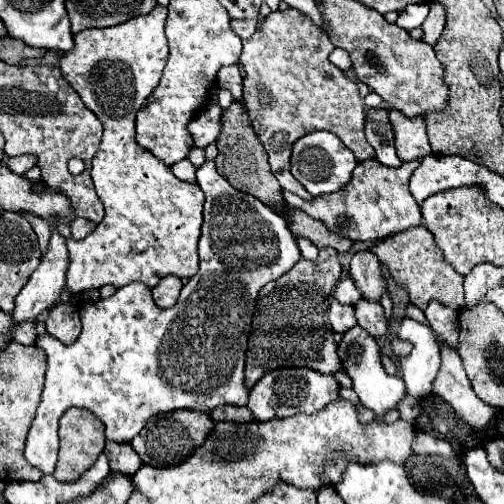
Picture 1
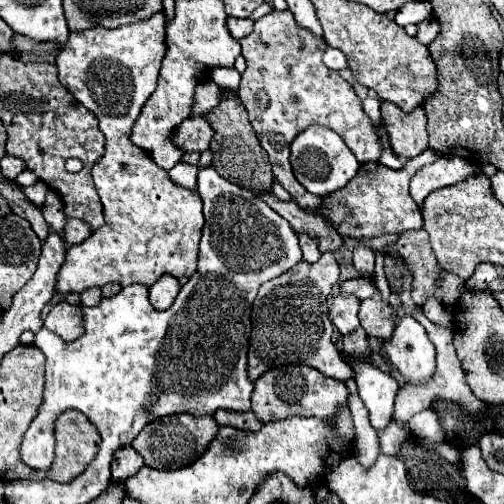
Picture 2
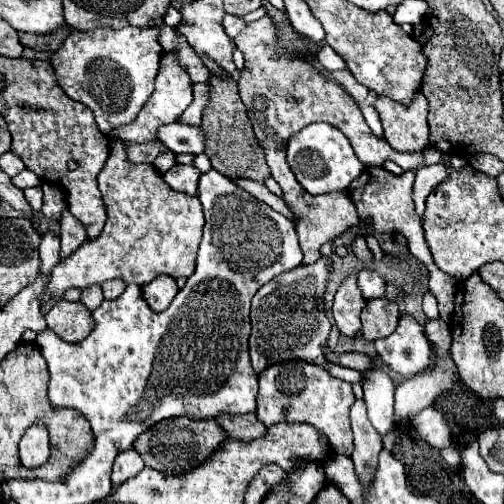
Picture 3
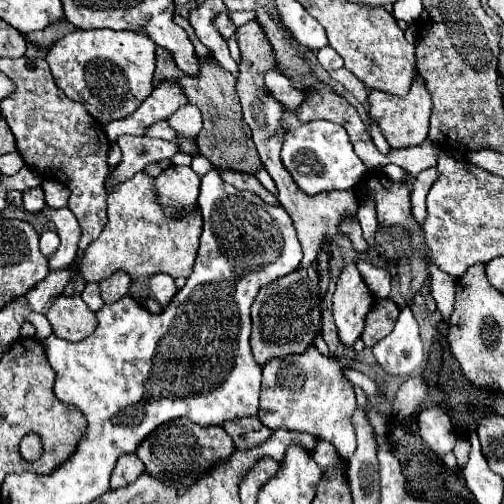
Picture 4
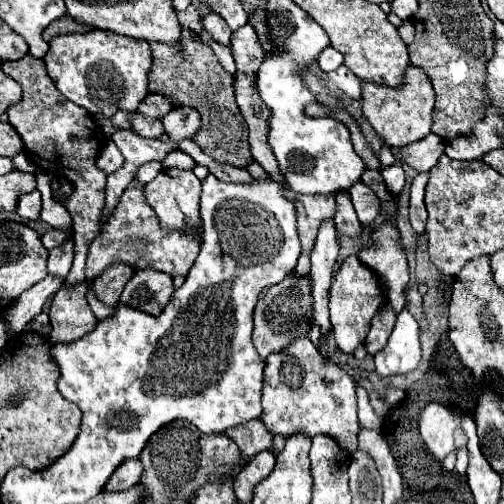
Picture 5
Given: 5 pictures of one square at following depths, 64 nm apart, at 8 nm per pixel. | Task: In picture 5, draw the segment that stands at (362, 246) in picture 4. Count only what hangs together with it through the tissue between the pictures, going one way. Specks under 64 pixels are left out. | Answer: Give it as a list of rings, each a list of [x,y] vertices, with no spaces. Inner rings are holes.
[[[346,190],[336,192],[336,216],[334,216],[334,224],[336,224],[338,234],[352,236],[352,238],[360,236],[362,228],[360,228],[356,210],[354,210],[354,206],[352,206]]]

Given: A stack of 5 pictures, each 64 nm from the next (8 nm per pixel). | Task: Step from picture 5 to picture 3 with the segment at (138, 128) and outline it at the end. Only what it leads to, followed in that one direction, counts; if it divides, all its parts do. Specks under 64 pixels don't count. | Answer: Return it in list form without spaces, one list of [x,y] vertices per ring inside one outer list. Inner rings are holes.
[[[172,122],[172,124],[166,124],[164,128],[160,128],[156,132],[156,136],[168,148],[172,148],[172,152],[176,152],[176,154],[188,152],[188,154],[196,156],[196,154],[204,152],[204,132],[202,132],[202,128]]]

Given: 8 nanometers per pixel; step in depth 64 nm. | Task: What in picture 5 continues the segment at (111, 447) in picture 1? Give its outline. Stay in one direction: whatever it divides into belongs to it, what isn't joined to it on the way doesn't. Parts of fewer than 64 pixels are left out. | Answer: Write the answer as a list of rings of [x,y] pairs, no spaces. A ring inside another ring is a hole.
[[[126,460],[108,480],[108,484],[104,486],[104,490],[108,492],[124,492],[132,486],[138,484],[142,476],[142,464],[140,460]]]

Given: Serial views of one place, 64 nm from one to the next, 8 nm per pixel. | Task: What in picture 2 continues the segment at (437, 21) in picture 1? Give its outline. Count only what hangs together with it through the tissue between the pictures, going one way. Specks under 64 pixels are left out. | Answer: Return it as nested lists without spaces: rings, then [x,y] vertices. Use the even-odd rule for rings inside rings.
[[[428,18],[428,20],[424,20],[424,22],[420,22],[420,24],[418,24],[418,34],[416,34],[416,40],[418,40],[420,44],[428,46],[428,44],[436,38],[436,34],[438,34],[438,32],[440,32],[438,22],[436,22],[434,18]]]

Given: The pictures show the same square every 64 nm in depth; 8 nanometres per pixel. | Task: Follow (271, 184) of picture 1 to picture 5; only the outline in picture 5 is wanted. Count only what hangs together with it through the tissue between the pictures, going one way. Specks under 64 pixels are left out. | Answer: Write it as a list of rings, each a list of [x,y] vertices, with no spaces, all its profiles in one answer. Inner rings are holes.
[[[182,26],[180,44],[150,44],[152,50],[152,68],[148,74],[148,90],[150,94],[166,94],[172,100],[174,108],[194,108],[200,112],[200,130],[192,136],[192,140],[214,160],[226,162],[238,168],[244,168],[252,162],[250,146],[248,146],[248,126],[240,116],[240,110],[232,92],[232,74],[228,74],[212,48],[204,44],[198,34],[194,34],[188,26]]]

